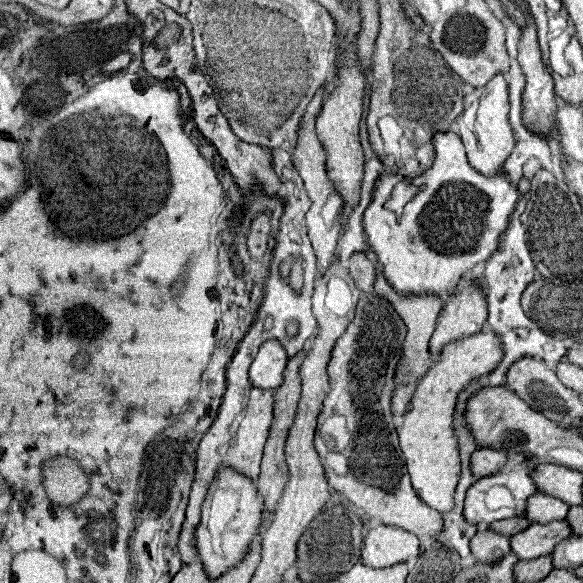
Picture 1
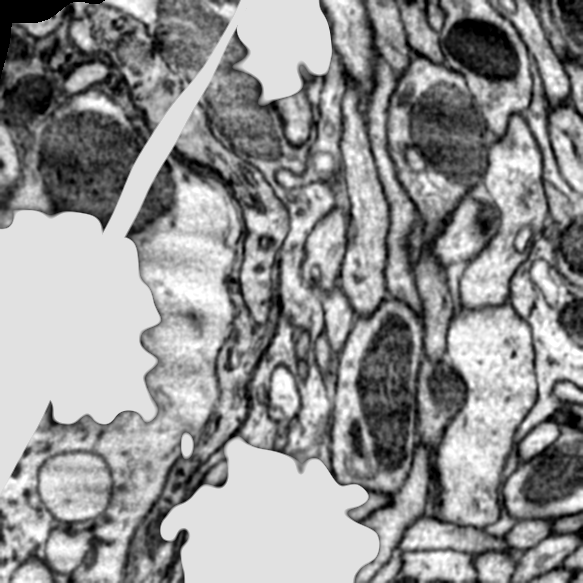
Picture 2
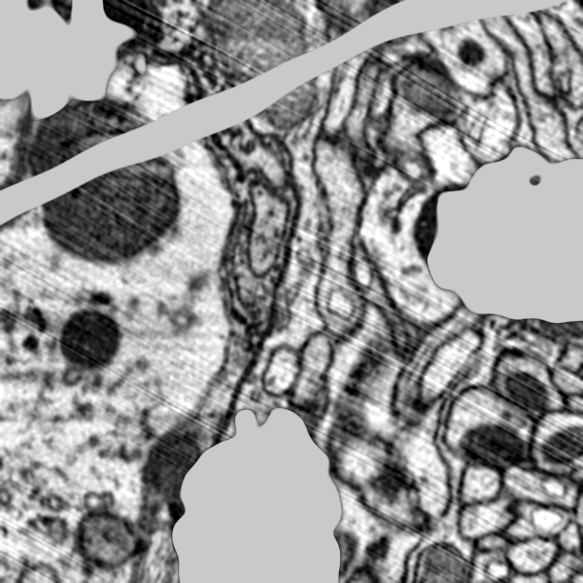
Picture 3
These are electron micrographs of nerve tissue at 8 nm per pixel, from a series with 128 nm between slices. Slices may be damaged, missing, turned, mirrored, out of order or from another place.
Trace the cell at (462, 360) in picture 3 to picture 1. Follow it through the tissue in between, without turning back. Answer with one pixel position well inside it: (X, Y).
(465, 314)

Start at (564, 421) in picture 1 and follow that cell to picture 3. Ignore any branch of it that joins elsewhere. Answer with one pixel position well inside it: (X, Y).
(523, 380)

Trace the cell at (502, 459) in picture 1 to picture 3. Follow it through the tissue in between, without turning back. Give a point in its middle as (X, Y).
(480, 485)

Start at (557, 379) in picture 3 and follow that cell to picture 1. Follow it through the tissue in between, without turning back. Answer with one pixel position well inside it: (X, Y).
(580, 380)

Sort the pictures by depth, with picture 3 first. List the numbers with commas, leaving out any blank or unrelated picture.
3, 1, 2

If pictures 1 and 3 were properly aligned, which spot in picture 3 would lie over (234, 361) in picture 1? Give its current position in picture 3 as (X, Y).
(241, 381)

